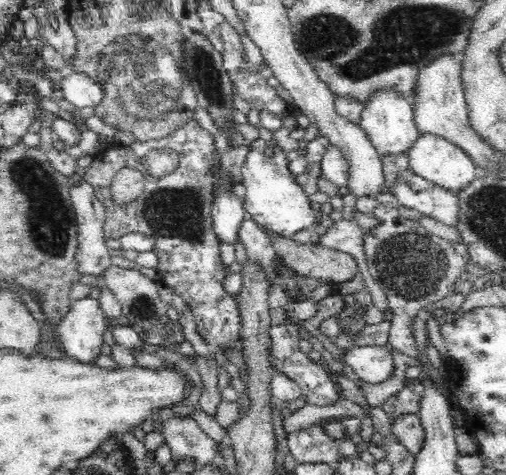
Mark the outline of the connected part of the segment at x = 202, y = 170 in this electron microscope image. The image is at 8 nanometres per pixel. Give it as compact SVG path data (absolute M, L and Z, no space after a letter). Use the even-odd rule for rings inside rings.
M193 119L185 122L177 130L161 139L146 142L134 141L128 146L108 146L95 156L104 156L105 173L97 173L97 197L104 206L106 218L103 237L119 239L126 233L137 232L155 238L152 249L158 257L157 273L160 282L171 287L190 307L195 317L195 329L205 343L216 345L219 349L237 349L241 351L243 324L241 312L235 300L223 288L225 276L229 273L219 254L219 238L213 230L212 213L215 193L211 195L213 175L209 169L215 169L213 163L219 159L213 137ZM168 147L175 150L180 158L175 171L155 177L149 175L143 167L143 156L153 148ZM120 169L137 169L146 177L146 185L141 196L127 206L117 206L111 198L111 183Z

